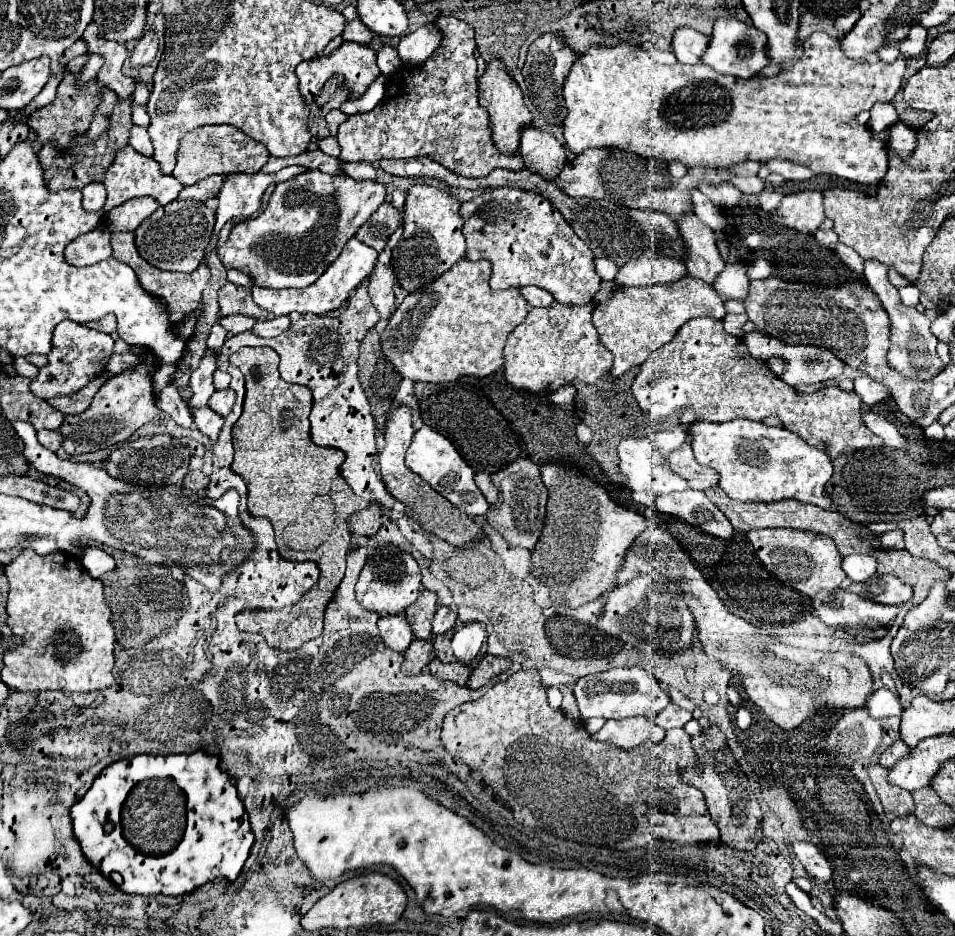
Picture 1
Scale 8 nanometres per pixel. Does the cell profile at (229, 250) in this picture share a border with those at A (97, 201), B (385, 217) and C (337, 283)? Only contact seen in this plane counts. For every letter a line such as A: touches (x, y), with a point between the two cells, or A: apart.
A: apart
B: touches (371, 216)
C: touches (323, 272)

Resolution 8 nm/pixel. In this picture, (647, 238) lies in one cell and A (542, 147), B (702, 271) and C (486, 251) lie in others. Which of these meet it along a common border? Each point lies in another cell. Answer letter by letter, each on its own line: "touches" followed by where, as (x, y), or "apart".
A: touches (539, 175)
B: touches (683, 241)
C: touches (553, 207)

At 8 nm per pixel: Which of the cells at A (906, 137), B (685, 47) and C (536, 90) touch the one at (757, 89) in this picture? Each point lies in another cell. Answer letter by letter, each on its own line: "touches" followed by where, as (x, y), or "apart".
A: touches (886, 147)
B: touches (691, 64)
C: touches (563, 94)

